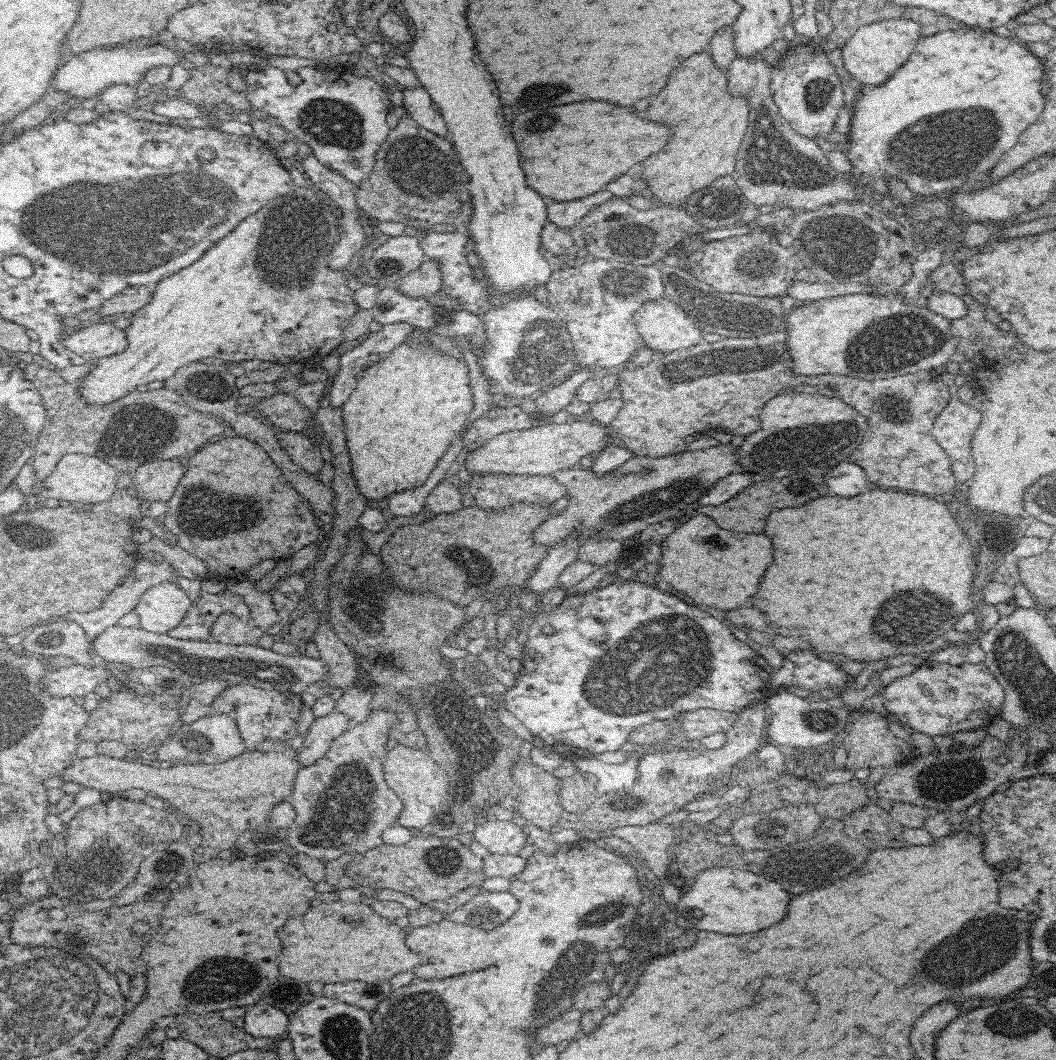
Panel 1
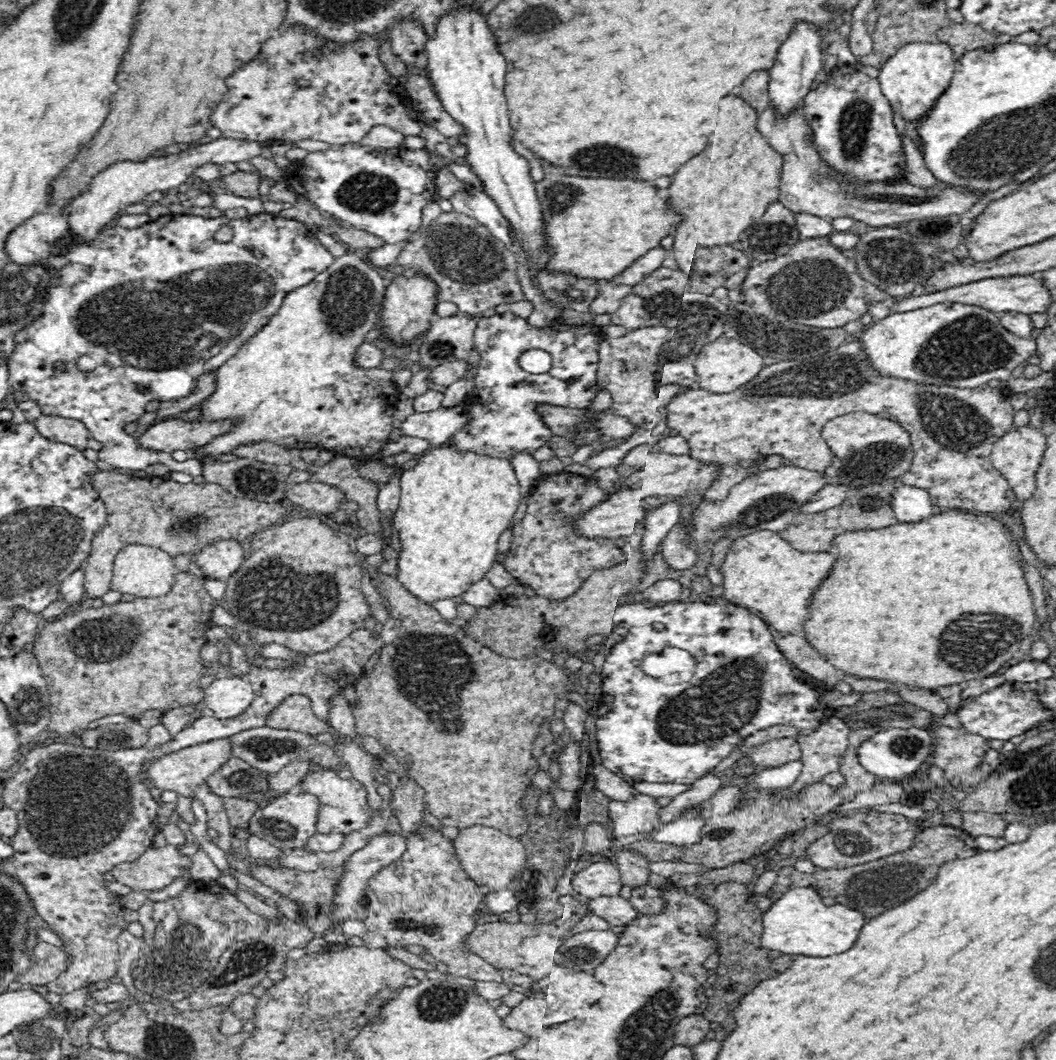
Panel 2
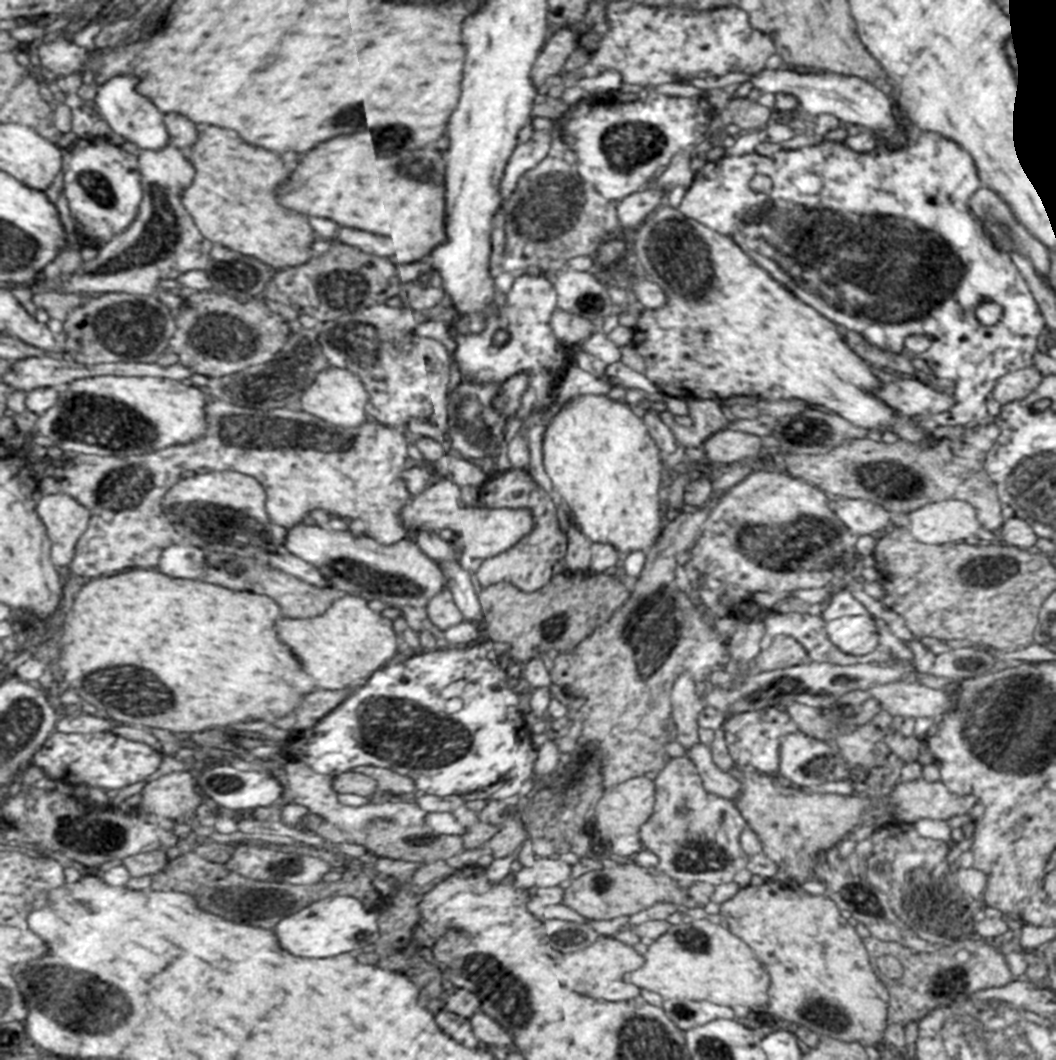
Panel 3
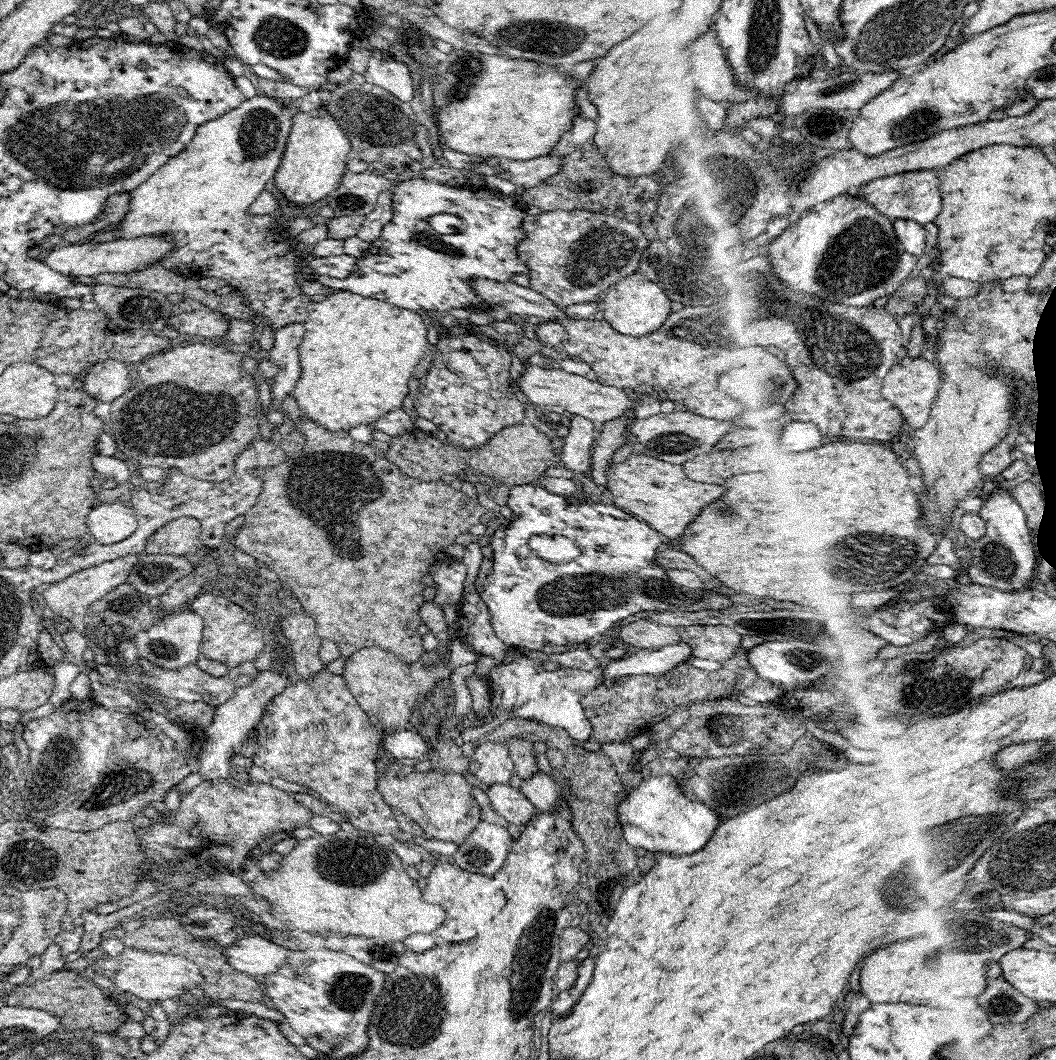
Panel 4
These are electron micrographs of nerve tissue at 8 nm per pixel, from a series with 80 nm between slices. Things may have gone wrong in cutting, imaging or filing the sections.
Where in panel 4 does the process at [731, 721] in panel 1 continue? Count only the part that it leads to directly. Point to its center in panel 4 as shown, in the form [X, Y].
[646, 635]

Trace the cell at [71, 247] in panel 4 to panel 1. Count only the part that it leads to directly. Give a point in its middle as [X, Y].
[94, 342]

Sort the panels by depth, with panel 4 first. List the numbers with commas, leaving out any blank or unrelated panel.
4, 2, 3, 1

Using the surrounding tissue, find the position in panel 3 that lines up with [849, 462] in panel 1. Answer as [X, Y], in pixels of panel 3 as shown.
[177, 542]

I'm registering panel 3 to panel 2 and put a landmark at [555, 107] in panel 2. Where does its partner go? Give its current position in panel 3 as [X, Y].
[406, 73]

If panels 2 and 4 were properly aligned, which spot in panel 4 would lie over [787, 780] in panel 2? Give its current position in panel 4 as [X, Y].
[666, 663]

